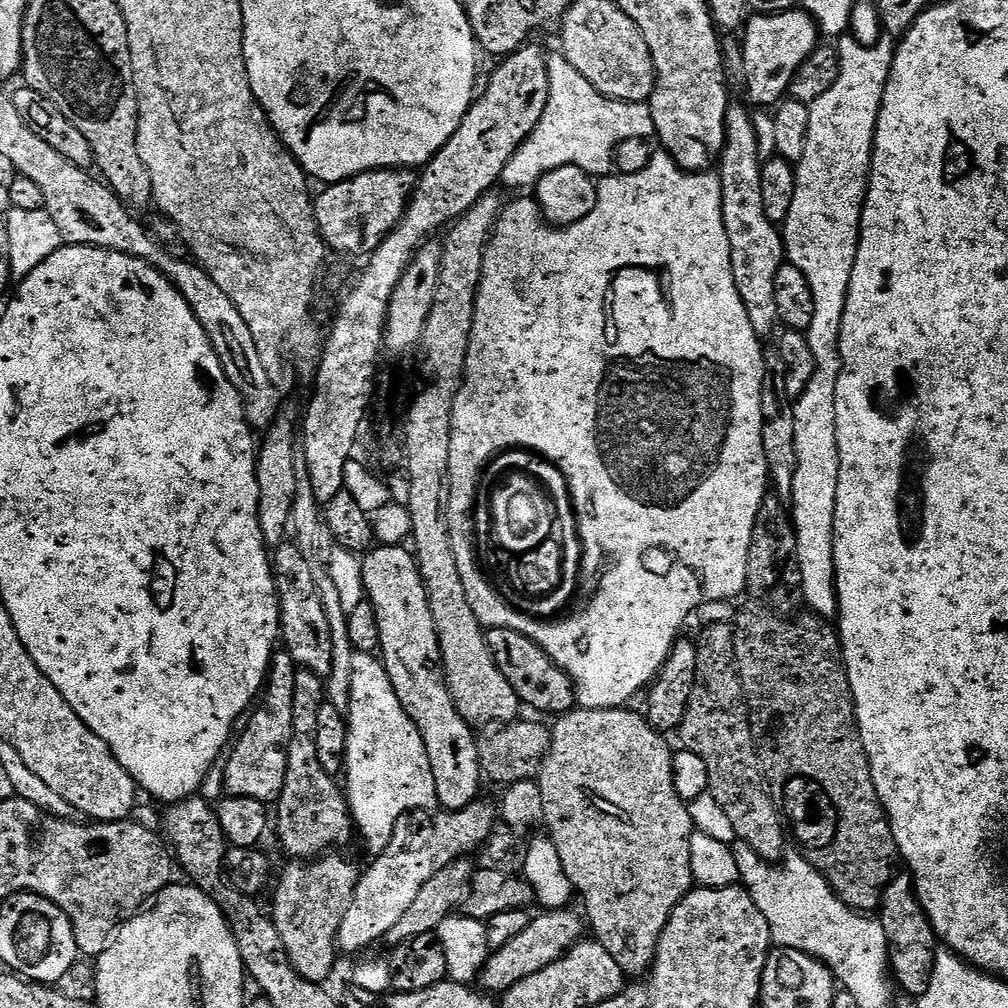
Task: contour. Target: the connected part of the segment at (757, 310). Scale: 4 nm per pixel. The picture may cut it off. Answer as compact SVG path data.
M729 103L718 175L722 186L722 222L726 226L726 238L730 238L730 266L734 270L734 282L738 286L738 294L742 294L742 306L746 306L750 326L754 326L761 338L768 338L778 328L774 277L786 262L786 253L781 229L767 220L762 204L762 157L752 118L753 113L747 112L742 105Z

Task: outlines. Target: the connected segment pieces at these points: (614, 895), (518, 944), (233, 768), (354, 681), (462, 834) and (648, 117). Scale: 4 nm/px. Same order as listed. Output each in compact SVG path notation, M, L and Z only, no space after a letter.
M625 706L622 708L582 708L575 707L570 712L565 712L563 716L559 717L551 725L550 731L552 733L552 745L548 751L548 756L544 759L544 766L540 771L538 777L538 783L542 792L542 810L544 811L544 824L546 825L547 835L551 836L554 846L558 850L558 858L562 858L562 866L566 869L566 878L570 878L575 895L584 899L584 908L582 907L583 915L586 917L587 927L590 929L591 935L594 937L596 943L601 944L606 950L606 954L610 954L610 958L614 958L614 962L618 962L618 966L623 970L625 977L632 978L632 976L638 976L634 978L647 977L648 973L652 971L653 964L657 963L658 956L656 951L660 948L660 940L662 944L662 937L666 930L667 923L670 922L670 916L674 913L675 907L693 891L694 881L691 872L691 838L694 833L694 827L691 820L691 814L689 812L689 805L685 800L680 797L678 790L674 790L674 766L672 765L672 758L674 755L674 748L671 748L667 744L665 737L659 732L655 732L650 726L647 715L641 714L640 716L636 712L631 712L631 707Z
M544 910L529 919L526 930L518 934L518 938L506 942L506 946L495 949L484 963L480 974L479 987L488 994L509 992L522 978L530 978L530 974L538 974L538 970L546 970L554 962L562 959L570 949L586 936L586 924L579 911Z
M280 650L273 655L272 665L268 667L268 679L262 689L263 699L255 705L254 711L247 717L248 725L246 720L243 725L244 733L243 728L239 733L240 741L238 736L231 745L230 755L227 757L228 765L224 768L227 795L258 798L258 802L267 805L279 801L286 786L288 747L294 726L294 678L297 671L289 652Z
M354 652L354 670L350 670L350 706L346 713L348 721L348 749L344 759L344 772L348 776L346 795L348 807L352 809L355 827L364 835L364 840L375 850L389 847L392 835L396 832L396 823L407 812L420 812L423 808L437 807L434 790L434 770L430 770L430 758L426 754L426 742L422 742L422 734L418 734L418 726L406 714L402 702L398 702L398 694L394 694L394 686L390 682L390 674L386 674L383 663L373 654Z
M477 802L457 812L444 812L432 824L428 837L417 848L408 848L405 852L384 850L367 869L363 869L356 887L350 910L342 918L338 948L341 953L360 952L371 946L375 940L383 941L388 931L398 926L398 918L410 910L414 898L418 898L422 886L434 878L440 870L450 866L456 860L465 859L475 848L480 848L492 836L492 827L498 824L498 812L485 802Z
M562 54L548 56L550 98L542 114L542 122L530 134L522 146L506 162L503 187L535 189L536 184L550 170L562 166L578 166L593 178L601 178L614 168L616 148L628 138L648 140L655 137L656 127L652 109L647 103L635 104L625 100L611 100L602 95Z

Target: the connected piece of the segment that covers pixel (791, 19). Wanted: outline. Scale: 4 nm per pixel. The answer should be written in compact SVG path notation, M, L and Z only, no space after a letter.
M804 10L756 14L745 23L742 29L745 56L742 76L749 98L760 104L756 106L775 106L788 96L794 74L818 46L816 36L816 22Z

